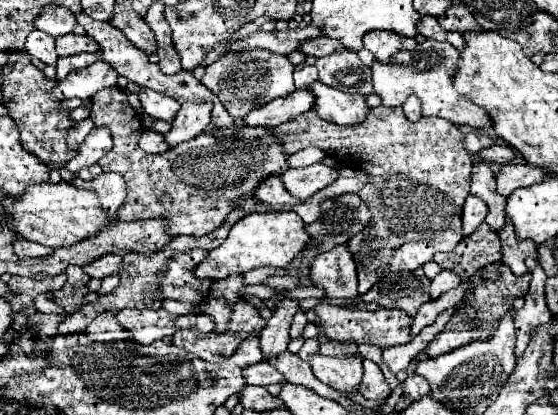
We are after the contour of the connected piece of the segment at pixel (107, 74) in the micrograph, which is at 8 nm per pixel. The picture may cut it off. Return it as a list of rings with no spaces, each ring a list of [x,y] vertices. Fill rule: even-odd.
[[[97,60],[95,64],[79,72],[71,72],[63,82],[59,82],[59,86],[55,88],[55,96],[59,96],[59,100],[81,98],[83,102],[87,102],[97,90],[115,84],[117,84],[117,72],[105,60]]]

